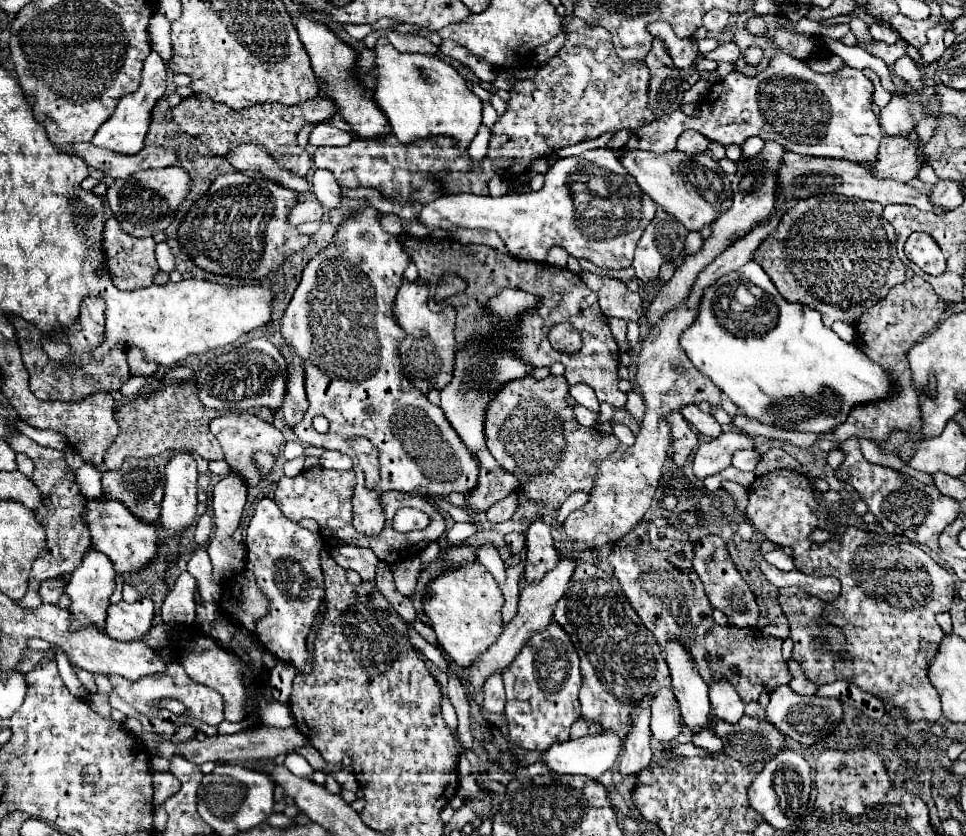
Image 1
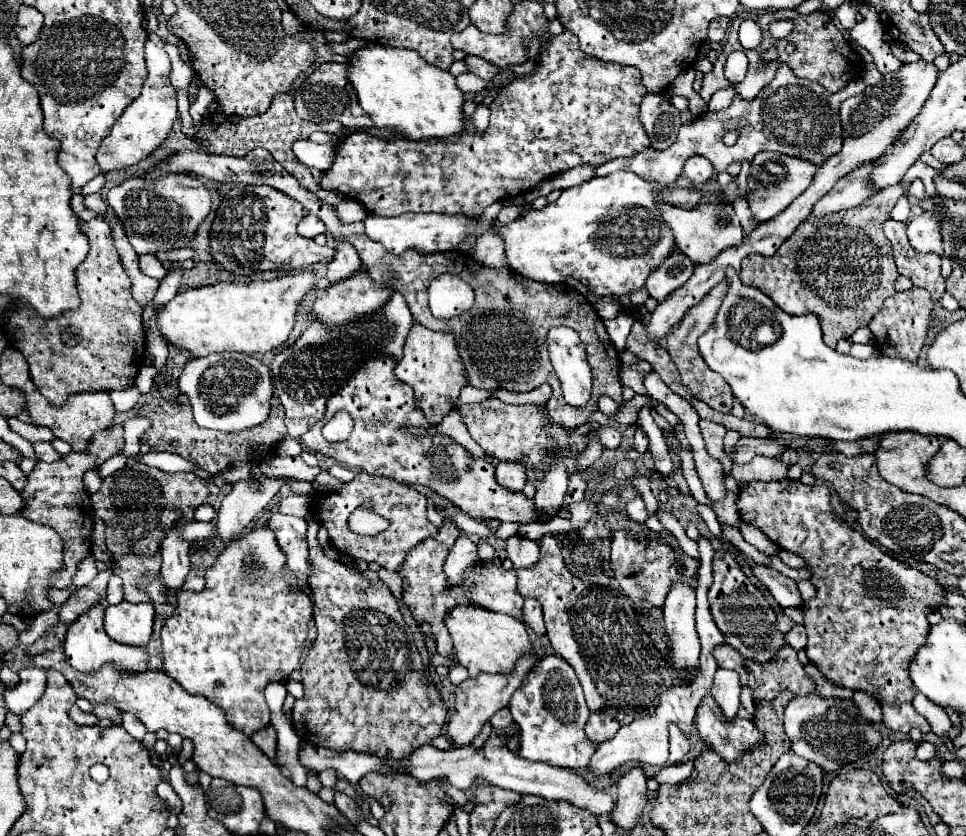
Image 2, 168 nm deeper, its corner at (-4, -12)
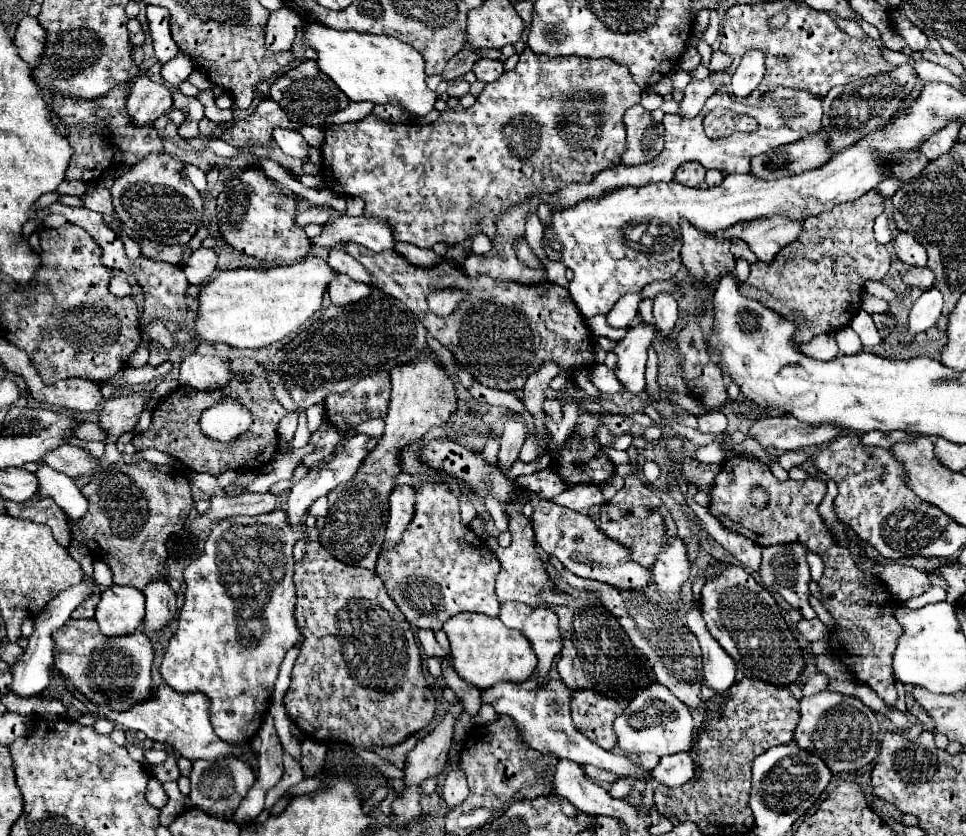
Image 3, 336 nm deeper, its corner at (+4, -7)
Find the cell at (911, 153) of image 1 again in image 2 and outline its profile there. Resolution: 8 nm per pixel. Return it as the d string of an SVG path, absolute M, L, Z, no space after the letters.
M870 163L858 167L850 175L842 177L822 199L818 199L814 203L810 215L824 217L828 213L852 209L852 207L858 207L868 197L876 195L878 189L870 189L870 185L866 185L866 173L870 173Z

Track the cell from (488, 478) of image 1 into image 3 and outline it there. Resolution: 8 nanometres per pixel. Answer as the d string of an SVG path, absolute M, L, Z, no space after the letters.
M510 418L504 424L504 434L500 436L500 452L498 452L498 466L510 470L512 464L518 460L520 448L524 444L526 424L522 418Z

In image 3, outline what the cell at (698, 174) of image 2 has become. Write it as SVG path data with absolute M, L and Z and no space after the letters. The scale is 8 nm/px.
M686 162L682 164L682 168L676 170L676 176L674 180L684 184L684 186L702 186L704 184L704 174L706 174L706 168L702 168L702 164L694 164L694 162Z

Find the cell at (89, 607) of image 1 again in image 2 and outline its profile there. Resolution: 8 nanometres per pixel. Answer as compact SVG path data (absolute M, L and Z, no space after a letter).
M94 605L94 609L90 609L90 613L78 617L78 621L74 621L68 627L68 635L66 635L66 643L64 643L64 655L66 661L78 669L80 673L96 673L100 667L112 663L118 671L122 673L144 673L148 669L148 651L146 647L124 647L116 641L112 641L106 631L104 631L104 605Z

